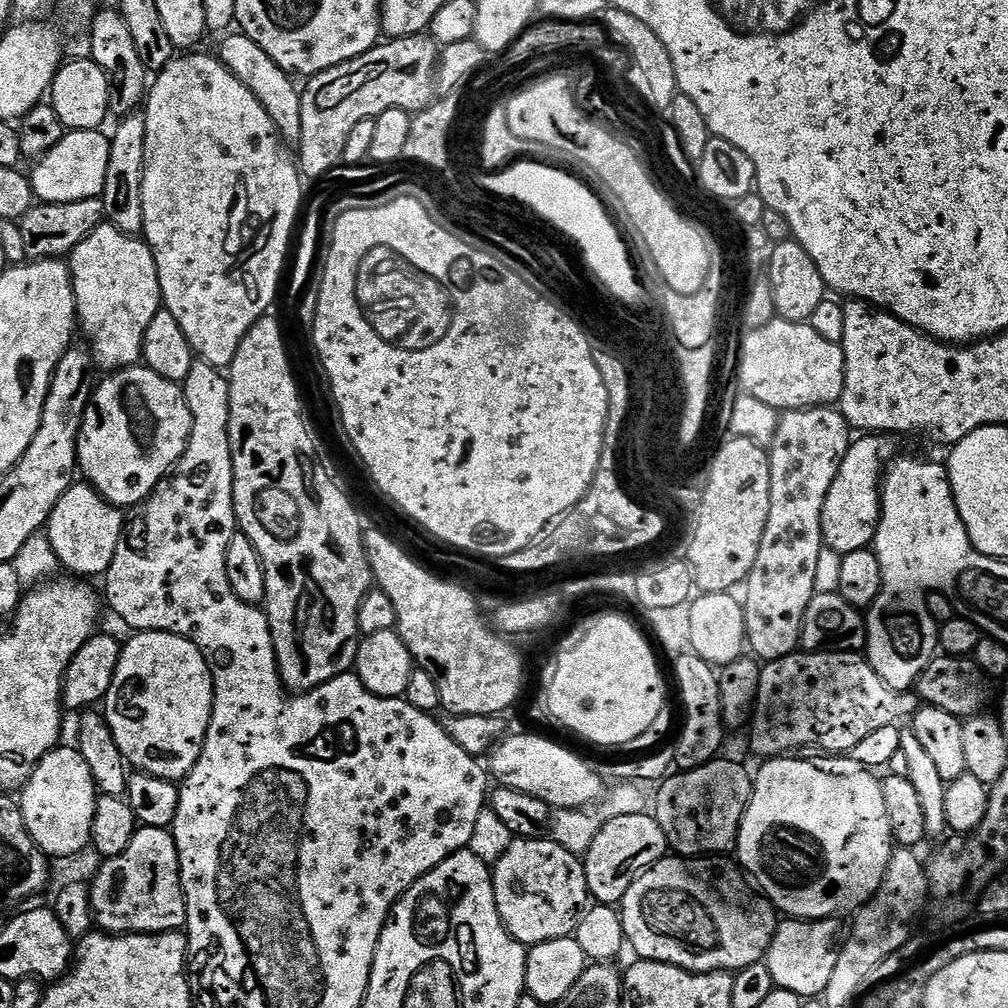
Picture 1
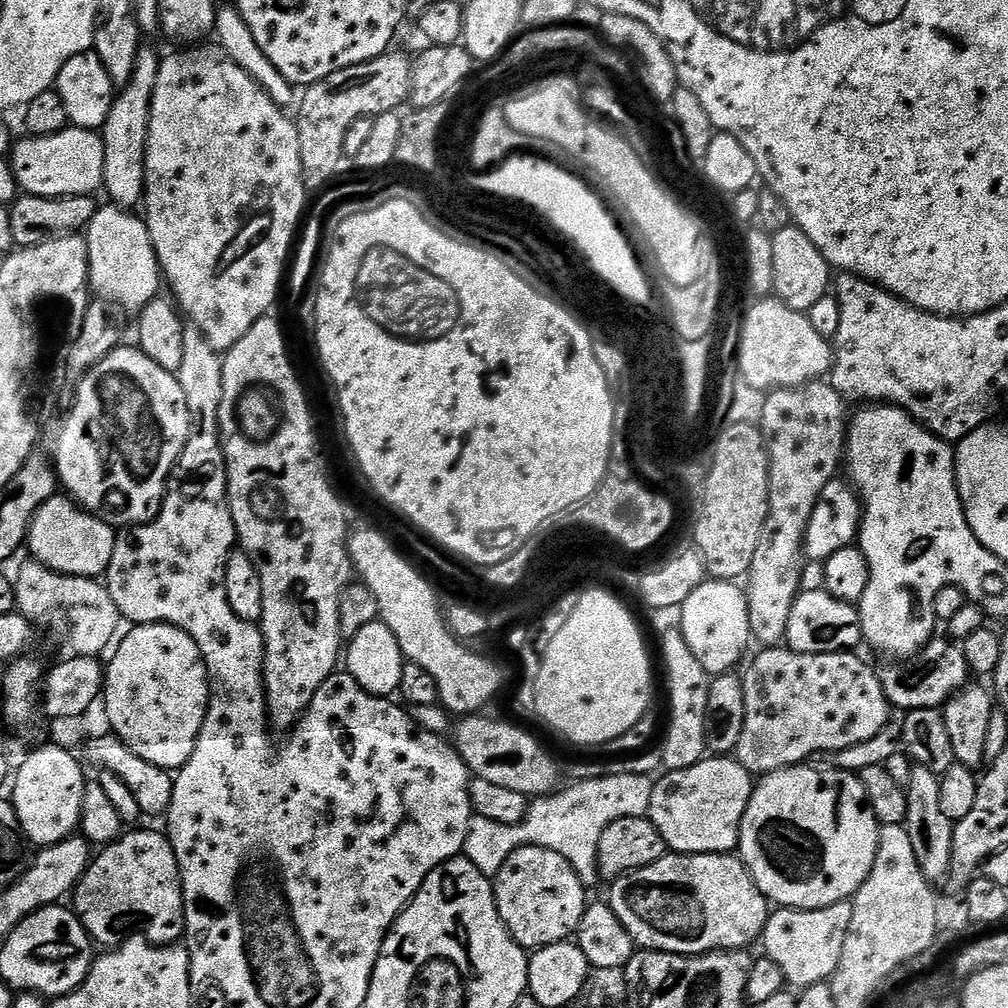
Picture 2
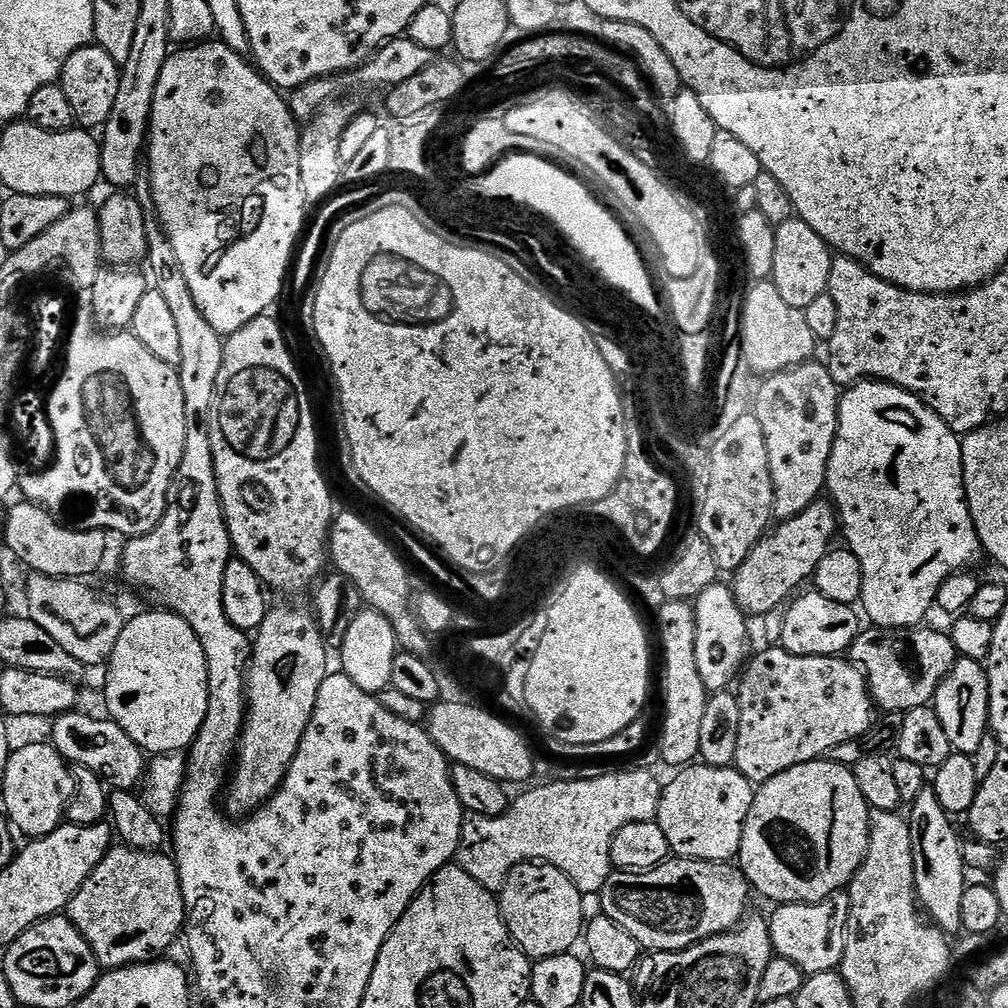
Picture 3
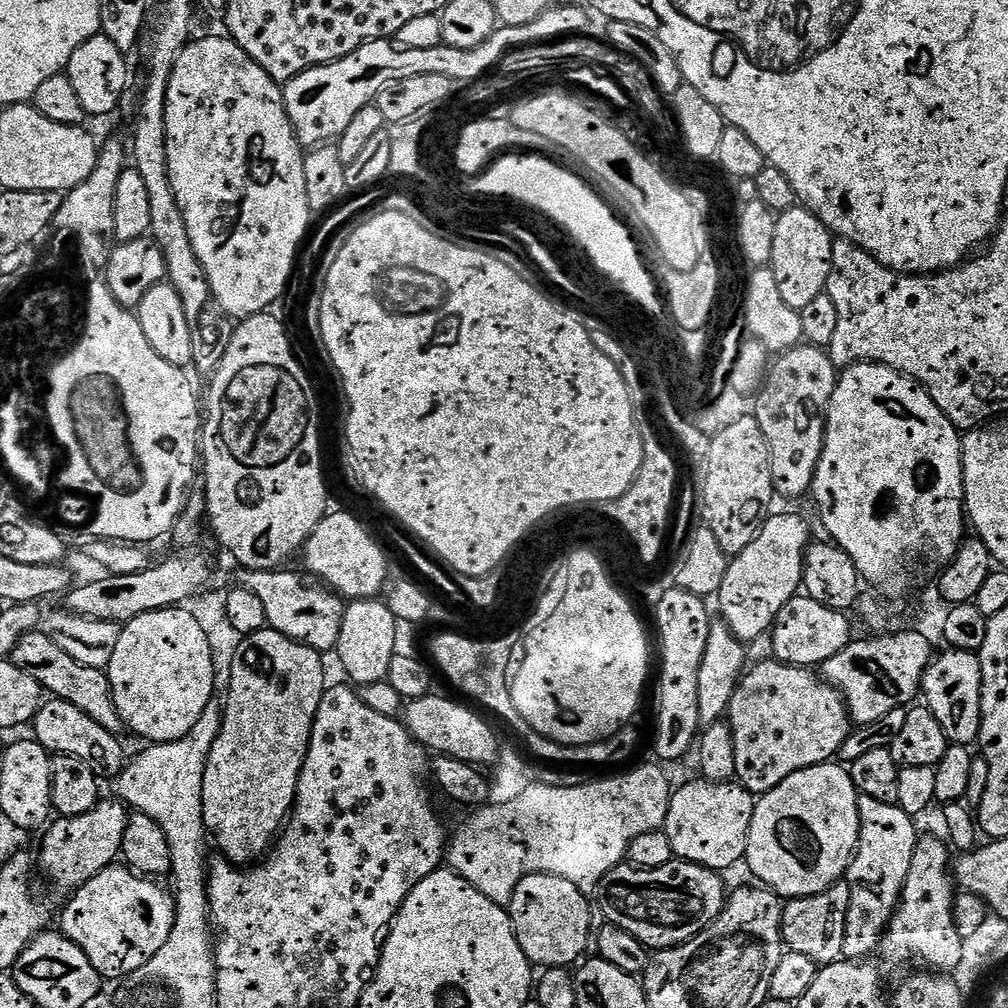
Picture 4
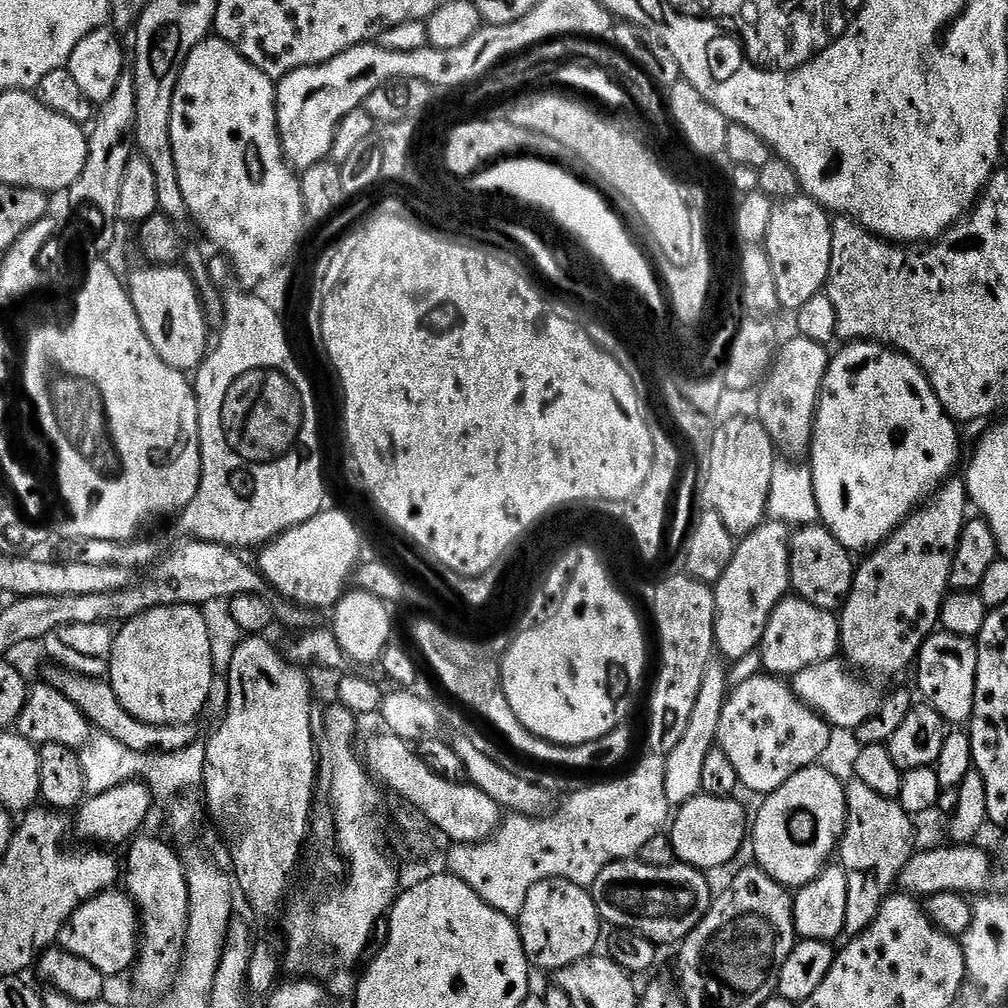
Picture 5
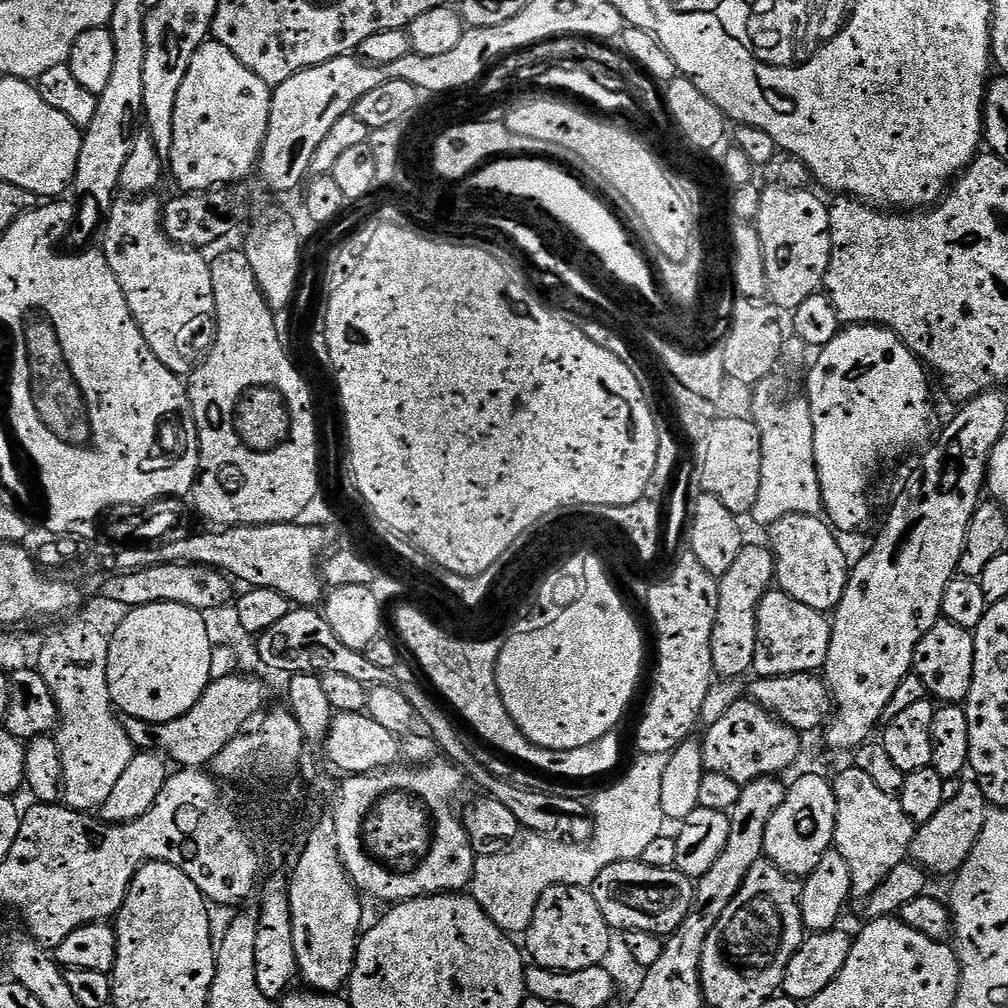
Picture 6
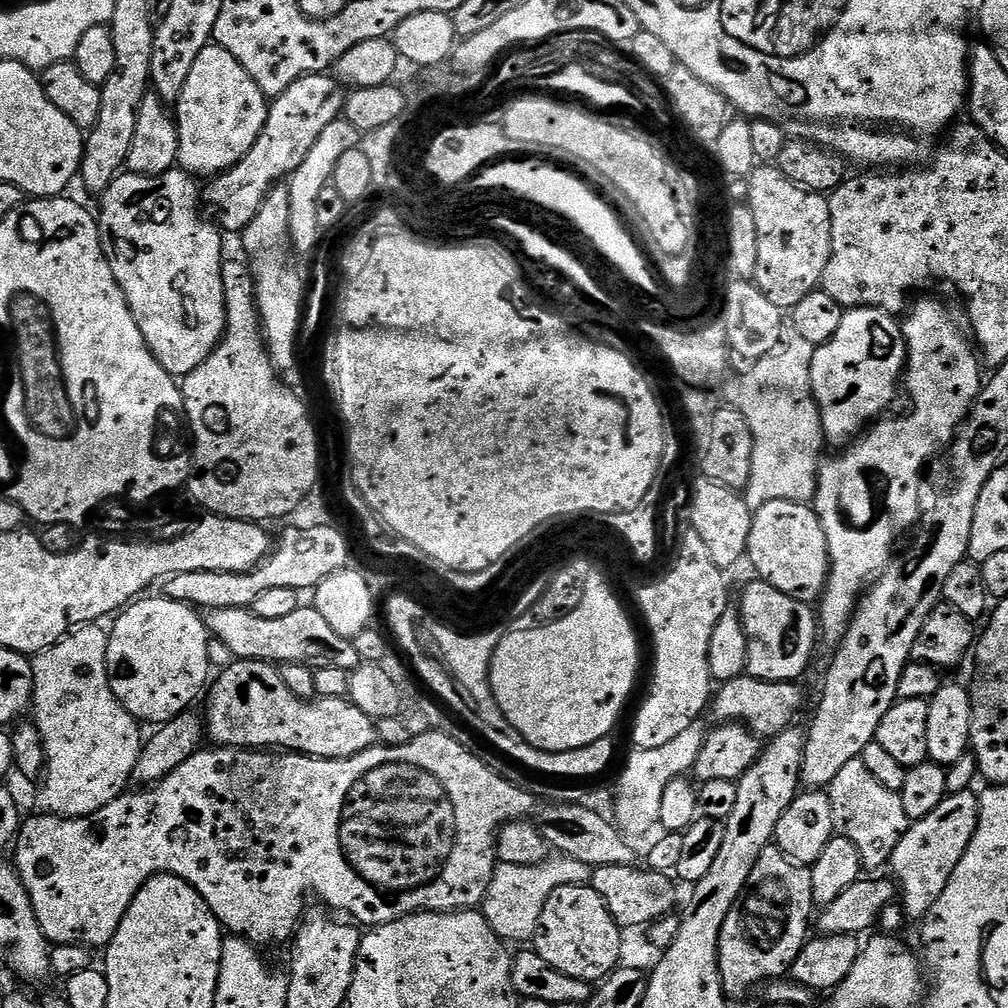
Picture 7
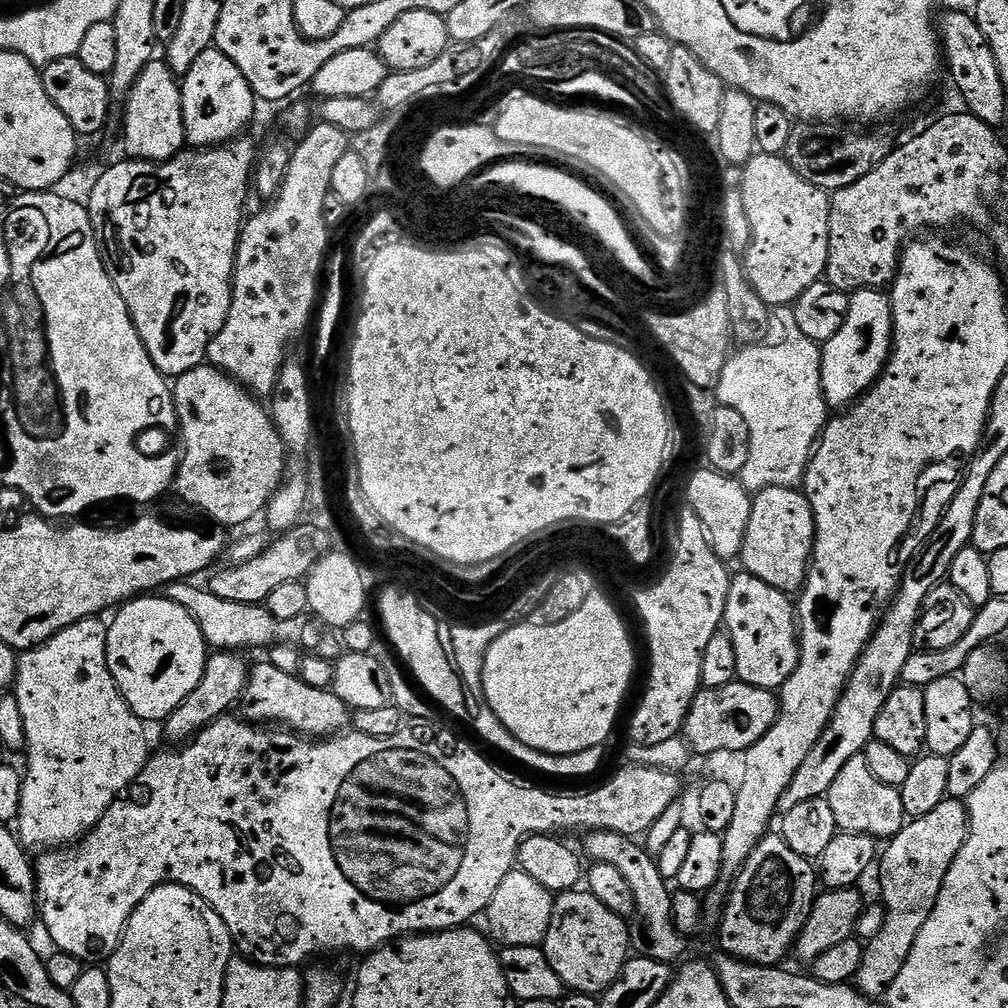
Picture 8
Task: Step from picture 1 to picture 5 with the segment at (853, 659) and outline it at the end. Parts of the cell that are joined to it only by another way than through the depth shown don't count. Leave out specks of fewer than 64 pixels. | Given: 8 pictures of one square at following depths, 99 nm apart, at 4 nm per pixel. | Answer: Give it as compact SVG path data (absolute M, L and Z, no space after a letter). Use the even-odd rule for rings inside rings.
M761 672L729 691L716 738L734 766L741 787L765 796L782 787L798 770L815 765L831 731L823 717L793 694L787 681Z

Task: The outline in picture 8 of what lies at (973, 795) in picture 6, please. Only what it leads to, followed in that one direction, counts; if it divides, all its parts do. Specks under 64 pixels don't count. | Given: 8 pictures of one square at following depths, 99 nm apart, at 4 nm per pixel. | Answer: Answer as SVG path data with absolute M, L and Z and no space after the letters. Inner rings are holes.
M945 798L930 814L909 819L904 829L887 841L888 849L883 849L878 860L880 892L884 895L882 930L864 944L864 957L854 977L855 987L864 995L883 997L894 978L902 974L902 966L906 966L906 958L910 958L910 950L914 950L914 942L938 902L942 882L967 837L967 807L959 800Z

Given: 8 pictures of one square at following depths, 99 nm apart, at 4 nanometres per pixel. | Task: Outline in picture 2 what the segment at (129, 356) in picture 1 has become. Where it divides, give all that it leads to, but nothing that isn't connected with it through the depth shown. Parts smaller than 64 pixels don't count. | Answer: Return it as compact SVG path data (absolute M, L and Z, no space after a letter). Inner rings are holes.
M97 207L86 229L88 283L99 299L111 300L120 305L125 313L138 314L149 302L161 295L160 263L150 242L147 223L135 211L107 207Z

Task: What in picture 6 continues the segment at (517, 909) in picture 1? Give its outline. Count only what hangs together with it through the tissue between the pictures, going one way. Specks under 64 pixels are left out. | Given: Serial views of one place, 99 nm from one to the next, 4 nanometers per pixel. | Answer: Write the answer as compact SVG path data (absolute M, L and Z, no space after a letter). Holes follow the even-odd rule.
M559 884L546 890L538 902L526 933L526 952L538 968L559 972L598 968L612 948L612 936L613 929L609 928L602 910L598 910L598 902L588 888Z

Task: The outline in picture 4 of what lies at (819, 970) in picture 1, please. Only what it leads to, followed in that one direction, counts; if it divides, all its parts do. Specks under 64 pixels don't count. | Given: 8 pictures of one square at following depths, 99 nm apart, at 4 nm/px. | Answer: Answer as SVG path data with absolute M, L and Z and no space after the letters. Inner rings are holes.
M841 882L817 896L797 896L784 904L782 930L787 951L806 954L817 965L833 964L844 956L846 914L850 906L850 886Z

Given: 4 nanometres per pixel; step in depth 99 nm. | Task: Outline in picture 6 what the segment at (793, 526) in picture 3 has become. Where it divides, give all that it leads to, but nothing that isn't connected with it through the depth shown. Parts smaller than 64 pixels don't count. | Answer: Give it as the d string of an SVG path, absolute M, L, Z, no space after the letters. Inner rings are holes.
M749 543L745 546L738 559L730 565L730 570L718 578L718 614L714 634L710 638L710 654L713 673L720 678L747 677L753 671L756 611L776 578L776 560L772 557L772 550L760 544Z

